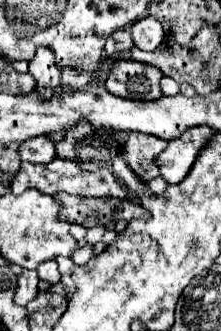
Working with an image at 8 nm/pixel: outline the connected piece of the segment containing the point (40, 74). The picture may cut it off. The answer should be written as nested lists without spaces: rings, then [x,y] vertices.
[[[39,47],[35,53],[35,59],[29,63],[29,73],[35,77],[37,87],[35,91],[39,93],[39,97],[43,101],[47,101],[49,97],[53,97],[53,79],[57,79],[57,87],[59,87],[59,77],[61,71],[55,65],[55,55],[51,49],[47,47]]]

